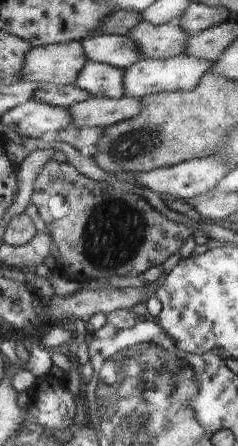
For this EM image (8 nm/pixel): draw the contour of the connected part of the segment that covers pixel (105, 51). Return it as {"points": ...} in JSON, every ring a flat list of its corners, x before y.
{"points":[[96,34,81,40,81,44,88,61,100,62,124,70,142,59,138,46,128,38,128,35]]}

